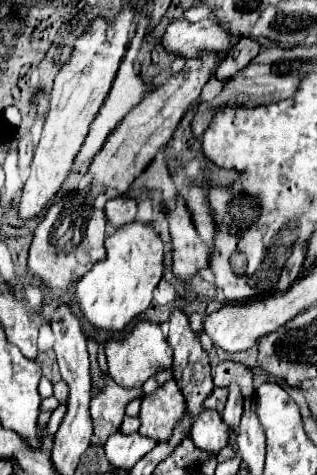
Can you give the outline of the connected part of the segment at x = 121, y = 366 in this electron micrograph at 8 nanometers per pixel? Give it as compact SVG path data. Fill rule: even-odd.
M139 320L123 340L111 338L103 344L103 348L105 348L105 356L107 356L109 376L119 386L125 386L125 388L141 388L145 384L145 380L155 376L159 370L171 366L171 362L173 362L173 350L167 344L167 340L163 338L159 324L149 322L149 320Z

